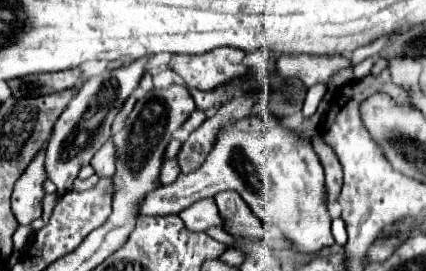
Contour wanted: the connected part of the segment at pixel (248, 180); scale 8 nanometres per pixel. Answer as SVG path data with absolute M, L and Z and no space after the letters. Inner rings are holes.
M248 116L222 126L206 162L192 174L180 174L172 184L148 194L140 214L180 214L200 198L234 190L262 222L278 226L298 254L316 254L332 246L330 214L326 210L324 170L308 138L294 134L276 116Z

